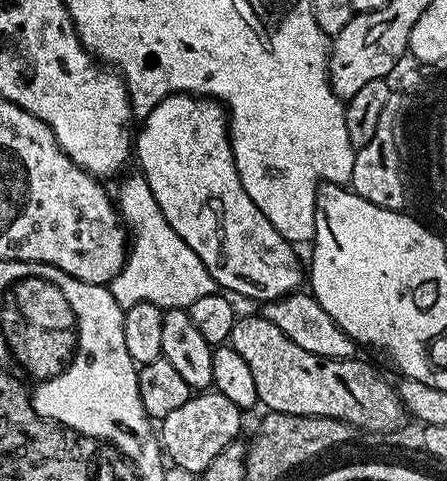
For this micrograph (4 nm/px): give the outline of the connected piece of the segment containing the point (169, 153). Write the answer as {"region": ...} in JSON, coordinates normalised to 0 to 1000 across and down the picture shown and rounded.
{"region":[[[400,195],[367,204],[315,252],[318,268],[313,268],[311,274],[306,268],[304,333],[309,324],[309,341],[318,347],[311,349],[313,362],[331,378],[331,387],[340,395],[340,403],[349,412],[349,420],[367,445],[367,453],[376,453],[376,470],[385,470],[385,478],[394,478],[394,486],[403,486],[403,495],[412,495],[412,503],[421,503],[421,511],[430,511],[438,536],[447,536],[447,545],[456,545],[465,570],[479,580],[481,593],[485,593],[490,601],[503,603],[526,617],[553,615],[559,624],[577,624],[575,628],[622,624],[629,615],[642,615],[647,607],[669,605],[669,601],[678,597],[680,549],[678,543],[676,549],[667,543],[667,532],[658,526],[664,524],[660,509],[635,497],[617,478],[617,470],[609,470],[609,462],[600,462],[600,453],[591,453],[591,445],[577,435],[573,420],[564,420],[564,412],[555,412],[555,403],[537,378],[537,362],[523,343],[523,316],[515,308],[508,241],[510,235],[499,218],[490,216],[485,208],[472,208],[459,200]]]}

